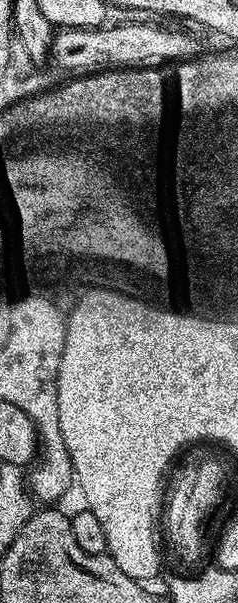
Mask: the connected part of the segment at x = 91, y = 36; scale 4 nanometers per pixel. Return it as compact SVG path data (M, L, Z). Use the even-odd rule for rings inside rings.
M115 24L99 28L60 29L53 38L52 63L66 68L71 72L69 74L81 74L106 66L114 69L160 68L170 62L190 59L198 53L196 40L185 34L168 32L153 24Z

